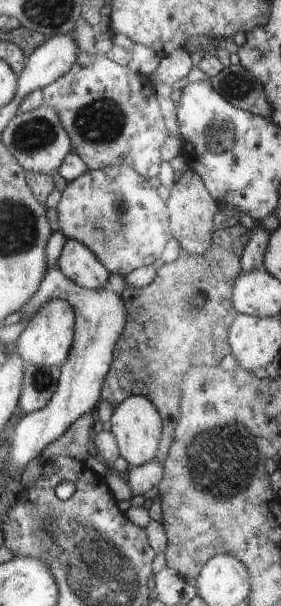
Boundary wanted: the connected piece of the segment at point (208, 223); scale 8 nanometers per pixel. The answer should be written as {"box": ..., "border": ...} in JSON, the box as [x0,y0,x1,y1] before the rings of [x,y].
{"box":[167,167,220,256],"border":[[[192,167],[180,175],[167,200],[171,209],[172,229],[182,248],[196,256],[206,255],[214,245],[215,215],[220,203],[211,195],[206,181]]]}

